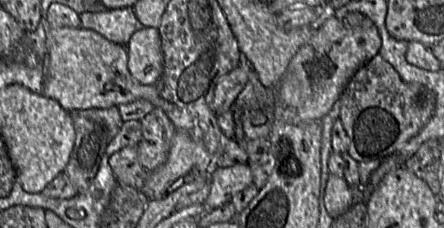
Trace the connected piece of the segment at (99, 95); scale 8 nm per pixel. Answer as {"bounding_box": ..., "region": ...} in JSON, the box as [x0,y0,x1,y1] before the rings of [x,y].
{"bounding_box":[43,27,168,111],"region":[[[49,27],[46,31],[47,58],[43,95],[54,99],[67,111],[109,108],[144,99],[163,111],[168,103],[160,96],[157,85],[143,85],[128,70],[126,46],[115,43],[82,27]]]}

